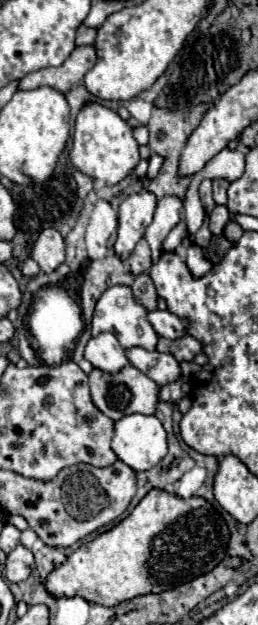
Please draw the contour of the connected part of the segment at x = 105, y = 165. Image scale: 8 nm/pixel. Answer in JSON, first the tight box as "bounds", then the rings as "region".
{"bounds":[70,103,140,185],"region":[[[98,103],[84,105],[76,117],[74,125],[74,145],[70,153],[72,165],[92,179],[100,179],[106,185],[118,185],[128,177],[140,161],[138,143],[132,135],[132,129],[116,111],[110,111]]]}

